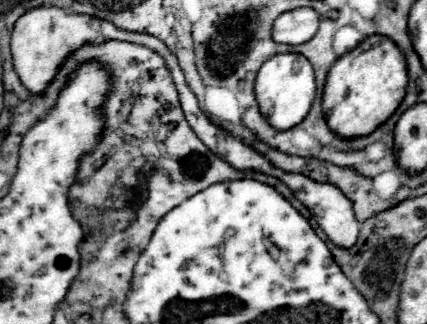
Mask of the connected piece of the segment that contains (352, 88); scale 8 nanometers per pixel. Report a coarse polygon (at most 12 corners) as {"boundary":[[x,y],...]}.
{"boundary":[[366,38],[328,72],[322,108],[344,140],[372,134],[406,94],[406,60]]}

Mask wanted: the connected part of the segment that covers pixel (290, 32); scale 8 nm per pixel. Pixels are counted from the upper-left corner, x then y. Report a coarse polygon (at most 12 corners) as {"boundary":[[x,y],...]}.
{"boundary":[[296,8],[276,18],[272,40],[304,44],[318,30],[312,8]]}

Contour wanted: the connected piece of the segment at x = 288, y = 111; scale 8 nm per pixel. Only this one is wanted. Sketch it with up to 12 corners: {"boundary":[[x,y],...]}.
{"boundary":[[300,54],[258,70],[260,114],[278,132],[306,118],[314,70]]}

